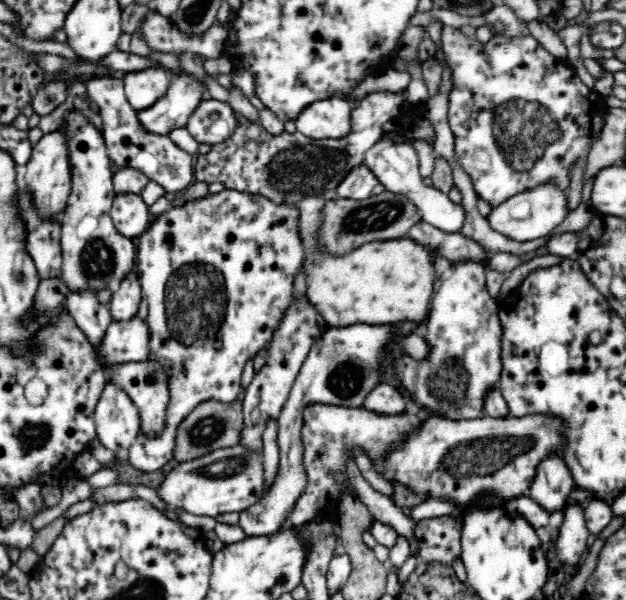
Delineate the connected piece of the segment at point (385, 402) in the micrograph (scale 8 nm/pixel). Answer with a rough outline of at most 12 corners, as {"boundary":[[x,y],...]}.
{"boundary":[[379,383],[361,407],[379,415],[407,408],[399,388]]}

